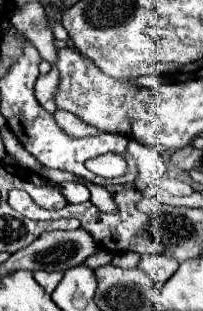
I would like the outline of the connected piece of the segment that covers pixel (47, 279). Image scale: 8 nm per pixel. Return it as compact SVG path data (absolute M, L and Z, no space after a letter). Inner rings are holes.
M37 270L35 272L35 280L45 288L47 294L51 294L55 290L55 286L59 284L59 280L63 278L63 272L43 272L43 270Z

